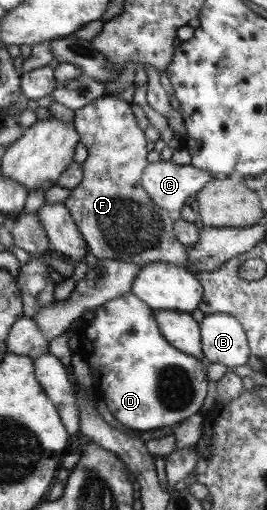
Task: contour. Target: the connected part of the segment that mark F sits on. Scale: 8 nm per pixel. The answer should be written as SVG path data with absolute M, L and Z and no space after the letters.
M112 95L93 99L84 107L74 110L72 123L77 130L78 141L87 149L88 157L81 164L80 183L70 190L63 203L69 208L69 214L77 224L78 231L84 237L90 253L97 259L106 258L140 265L147 262L170 263L178 266L186 264L189 252L173 231L177 215L156 206L142 186L141 175L146 167L144 135L138 129L126 102Z

